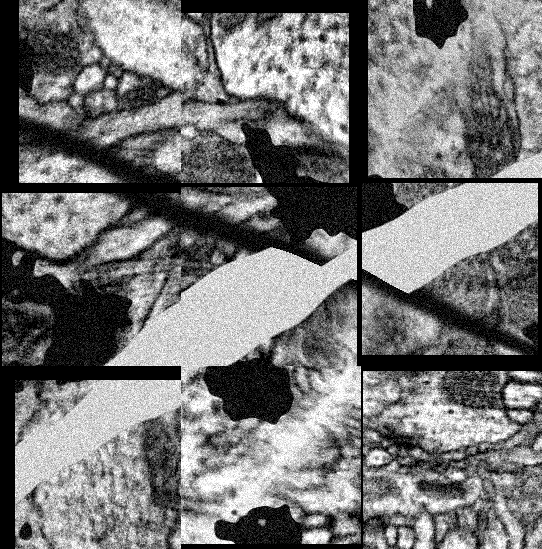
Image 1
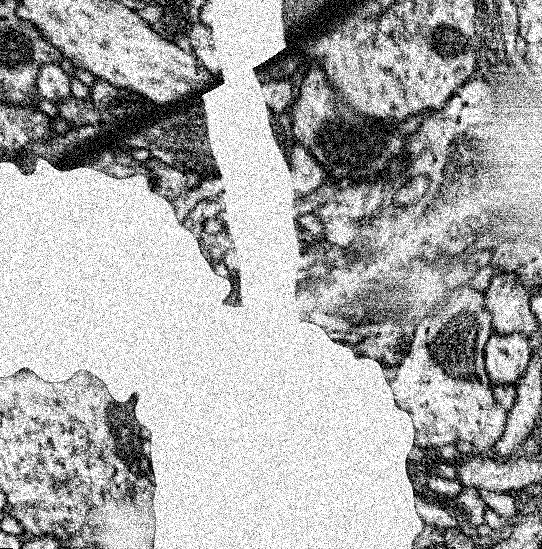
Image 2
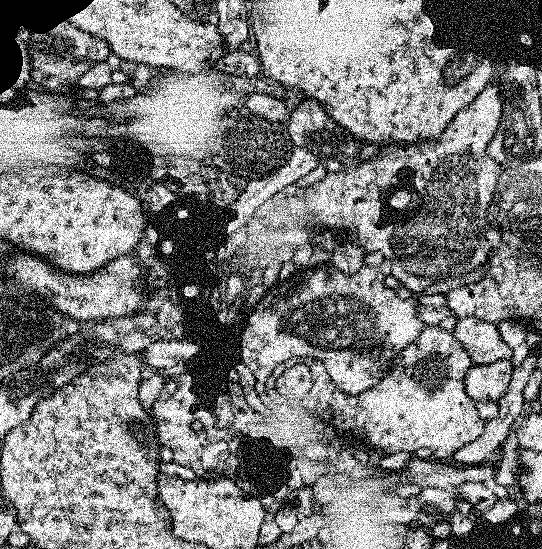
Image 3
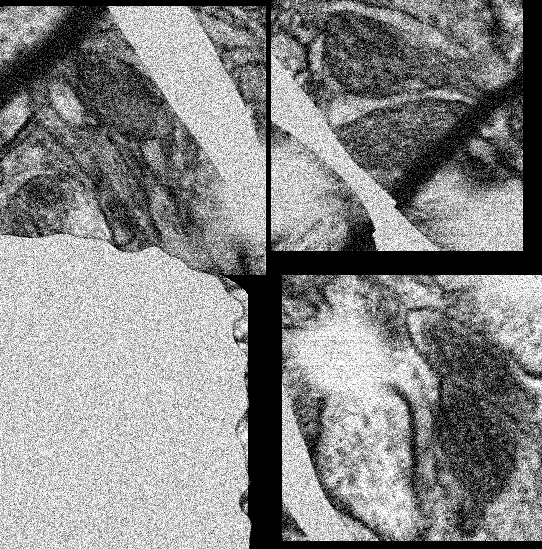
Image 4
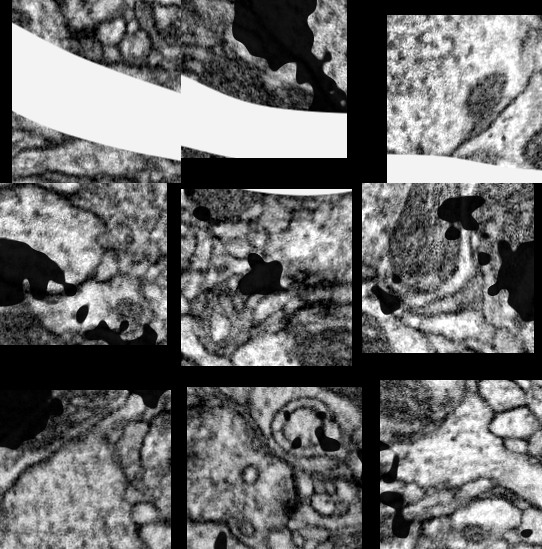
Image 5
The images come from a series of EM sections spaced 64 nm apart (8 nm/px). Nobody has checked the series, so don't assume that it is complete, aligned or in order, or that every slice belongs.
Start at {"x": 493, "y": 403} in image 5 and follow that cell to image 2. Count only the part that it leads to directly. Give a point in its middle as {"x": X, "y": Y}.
{"x": 511, "y": 307}

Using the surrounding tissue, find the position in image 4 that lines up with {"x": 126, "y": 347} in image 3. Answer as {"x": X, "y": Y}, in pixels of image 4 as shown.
{"x": 431, "y": 324}

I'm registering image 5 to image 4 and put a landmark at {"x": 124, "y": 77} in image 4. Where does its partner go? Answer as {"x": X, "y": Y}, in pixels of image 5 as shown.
{"x": 241, "y": 211}

